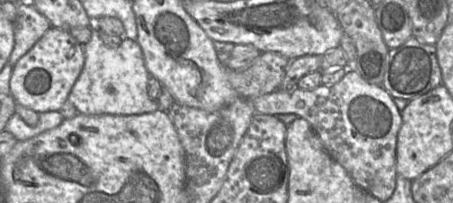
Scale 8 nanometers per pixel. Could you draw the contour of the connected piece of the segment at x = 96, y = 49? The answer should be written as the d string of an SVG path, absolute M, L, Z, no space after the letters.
M91 24L91 39L84 46L85 64L83 70L76 80L69 94L69 101L76 107L77 111L85 115L133 115L154 112L158 109L158 103L149 97L147 91L150 74L145 67L142 49L137 41L123 38L117 48L107 47L99 36L99 30Z

